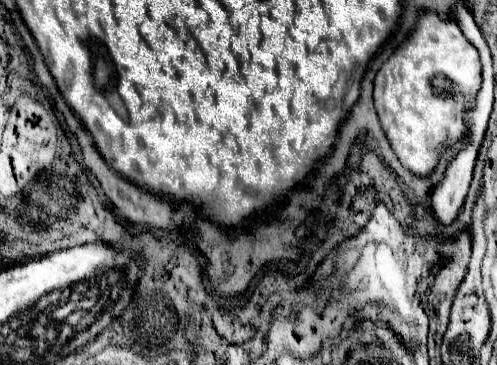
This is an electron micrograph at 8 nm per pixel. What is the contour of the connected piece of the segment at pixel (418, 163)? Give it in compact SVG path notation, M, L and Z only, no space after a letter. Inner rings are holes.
M421 12L411 36L391 54L391 58L377 72L373 92L381 126L387 134L391 148L395 150L397 158L405 168L409 168L417 176L427 176L435 168L443 148L463 138L465 134L463 110L473 100L479 86L481 86L479 52L469 44L469 40L463 36L455 20L441 18L435 12Z

